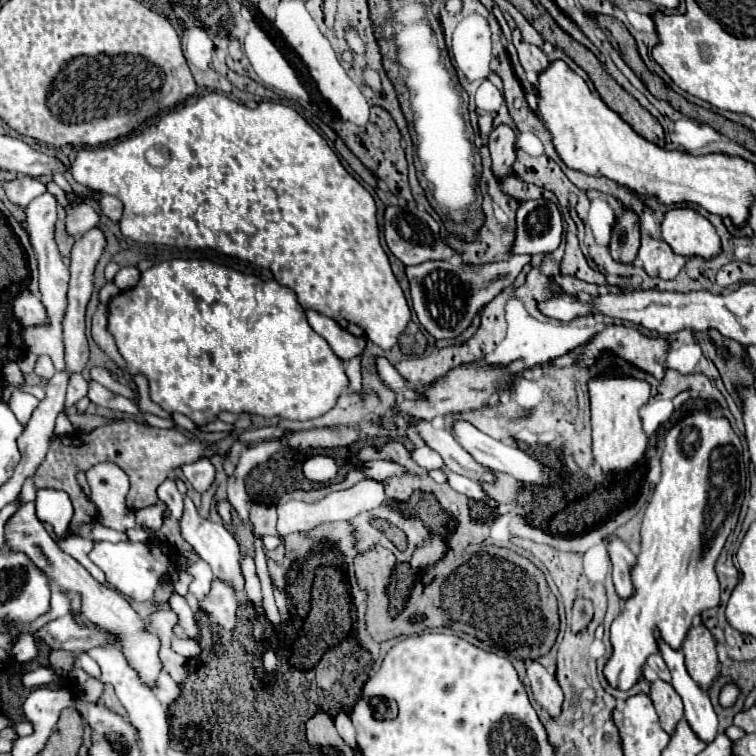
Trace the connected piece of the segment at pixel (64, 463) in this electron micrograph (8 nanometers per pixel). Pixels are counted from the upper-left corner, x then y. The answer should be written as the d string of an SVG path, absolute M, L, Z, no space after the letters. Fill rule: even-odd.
M114 421L102 427L92 429L90 433L72 433L62 437L54 437L50 441L50 451L48 457L44 459L44 463L38 467L36 475L34 475L34 485L36 487L52 487L52 489L62 489L68 495L74 495L72 503L74 503L74 517L68 525L68 533L76 535L76 529L80 525L88 525L94 523L98 519L98 507L94 501L88 499L88 495L82 491L82 487L78 485L76 473L78 471L88 471L92 465L96 463L116 463L130 479L130 491L126 495L126 507L128 509L144 509L150 505L158 503L156 497L156 487L166 479L166 475L174 469L180 467L184 463L192 463L200 457L208 457L212 455L216 449L220 449L222 453L228 451L228 447L232 445L234 437L226 437L224 441L216 443L214 447L198 441L192 435L186 435L178 429L154 429L136 421Z

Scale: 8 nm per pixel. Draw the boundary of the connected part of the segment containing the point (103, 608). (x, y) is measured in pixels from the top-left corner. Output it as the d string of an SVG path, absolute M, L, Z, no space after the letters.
M34 503L24 505L20 511L16 511L4 525L4 541L8 549L20 549L20 553L28 553L32 557L34 565L40 565L40 571L48 577L52 587L64 589L66 593L80 595L82 599L82 613L92 621L94 625L102 627L104 631L112 633L118 637L118 647L124 651L128 663L140 673L142 681L146 681L150 687L154 687L154 681L162 669L160 659L158 659L158 637L146 631L146 623L134 613L134 609L128 605L128 601L116 593L114 589L98 583L76 559L66 555L46 533L42 523L36 517Z

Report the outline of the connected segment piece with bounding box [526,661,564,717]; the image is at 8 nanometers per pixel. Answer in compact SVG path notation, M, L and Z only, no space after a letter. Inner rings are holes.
M528 661L526 663L526 675L528 675L530 687L532 687L534 699L540 703L540 707L548 715L556 717L560 713L564 695L562 695L562 689L560 689L558 681L554 679L554 675L550 675L548 669L542 667L538 661Z

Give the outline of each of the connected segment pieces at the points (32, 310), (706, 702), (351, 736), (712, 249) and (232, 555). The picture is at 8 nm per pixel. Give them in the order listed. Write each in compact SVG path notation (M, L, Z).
M20 291L18 295L14 295L12 309L22 325L42 325L48 321L42 301L30 291Z
M660 641L660 655L672 673L672 687L684 701L684 719L702 741L710 743L716 737L718 719L708 693L700 689L700 685L696 685L692 677L688 677L682 649L672 649L670 645L664 645L664 641Z
M340 709L340 713L336 713L334 723L336 723L336 729L338 729L338 733L342 735L342 739L344 739L350 747L356 747L354 725L352 725L352 721L350 721L350 715L344 713L344 709Z
M674 207L662 219L662 239L678 255L714 257L720 253L720 237L714 225L692 207Z
M188 497L184 499L184 513L182 513L182 517L180 517L178 523L180 523L180 533L182 533L184 541L212 567L214 577L218 577L222 581L228 581L228 583L232 583L236 587L236 591L242 591L244 579L242 579L240 563L238 563L240 561L240 549L238 549L236 539L226 531L226 527L222 523L212 521L212 519L204 519L196 511L194 503Z

